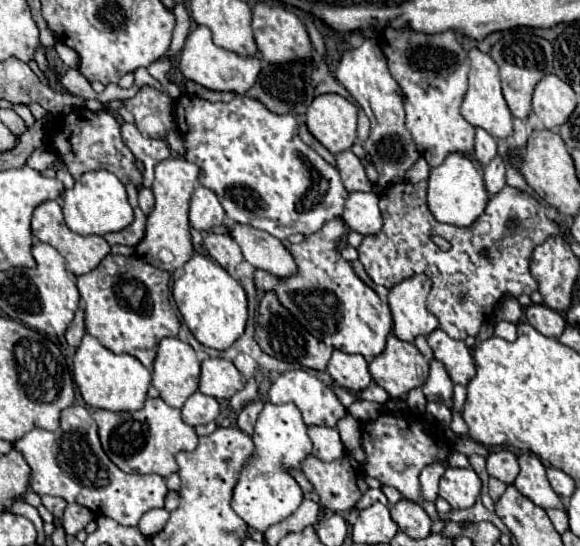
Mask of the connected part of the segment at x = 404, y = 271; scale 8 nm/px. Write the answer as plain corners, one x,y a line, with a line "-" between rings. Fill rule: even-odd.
402,180
380,194
384,226
380,234
364,238
358,246
360,262
368,276
386,288
392,288
414,274
430,276
432,290
428,294
428,310
438,318
440,328
450,338
464,340
466,336
478,334
482,322
492,316
492,308
504,296
530,296
538,290
538,284
532,284
526,252
532,252
546,238
556,236
558,224
548,220
546,206
540,200
512,186
504,186
498,194
490,196
484,214
472,226
458,228
440,224
428,210
426,190
426,180
418,184
-
436,238
444,238
450,248
440,250
434,242
-
462,298
464,304
458,304

